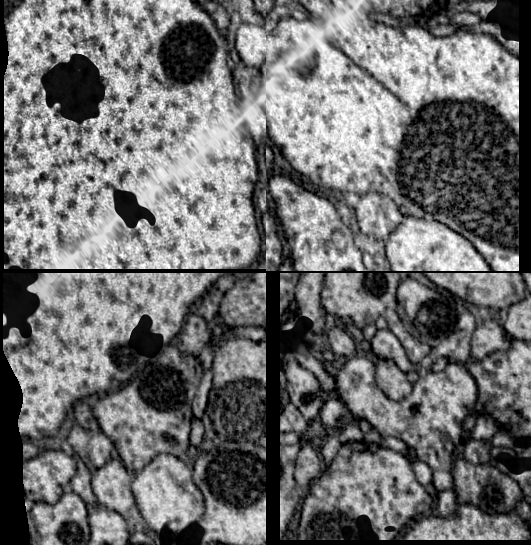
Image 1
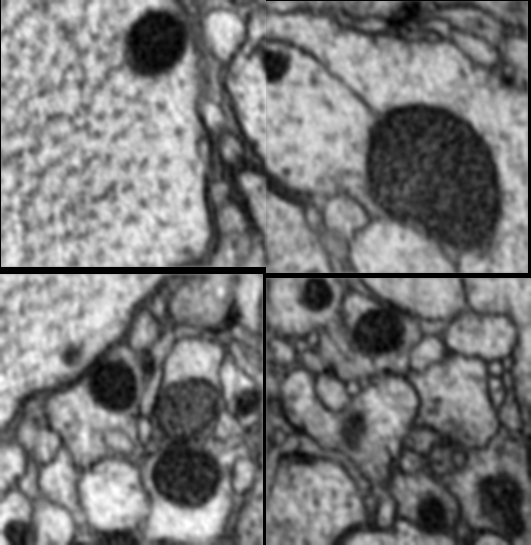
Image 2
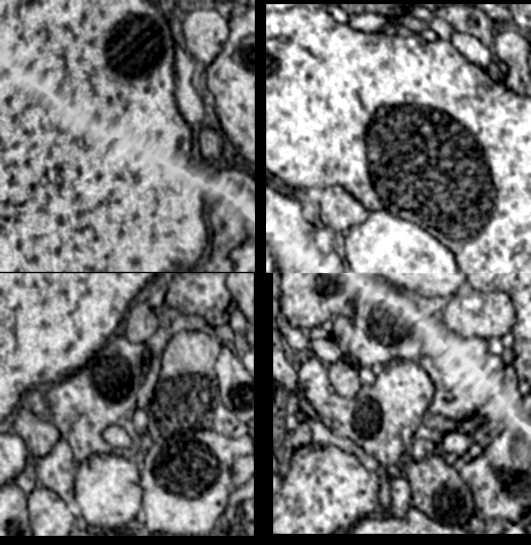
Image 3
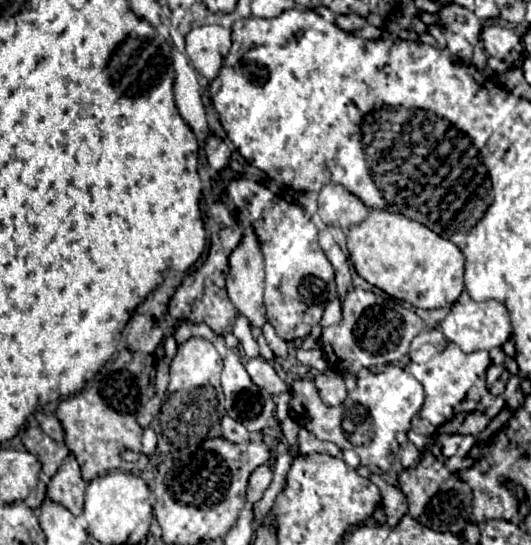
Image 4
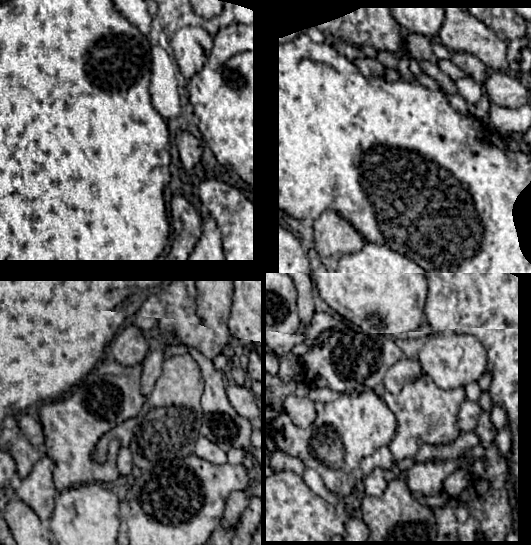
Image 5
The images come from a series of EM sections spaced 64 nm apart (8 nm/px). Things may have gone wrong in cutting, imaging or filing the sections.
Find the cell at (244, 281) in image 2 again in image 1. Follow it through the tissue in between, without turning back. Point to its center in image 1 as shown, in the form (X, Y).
(312, 282)

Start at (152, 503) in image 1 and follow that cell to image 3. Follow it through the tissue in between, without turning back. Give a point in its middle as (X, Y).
(108, 488)

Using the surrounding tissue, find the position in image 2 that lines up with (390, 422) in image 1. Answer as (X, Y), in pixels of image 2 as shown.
(330, 434)

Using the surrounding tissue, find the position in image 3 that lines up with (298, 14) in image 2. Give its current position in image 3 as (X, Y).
(295, 11)

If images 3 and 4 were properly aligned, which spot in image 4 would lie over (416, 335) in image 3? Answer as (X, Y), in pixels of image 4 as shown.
(400, 343)

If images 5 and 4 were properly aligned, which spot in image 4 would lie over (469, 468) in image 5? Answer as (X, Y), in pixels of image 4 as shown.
(502, 431)

